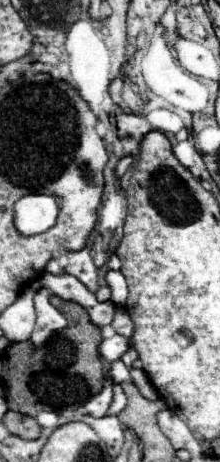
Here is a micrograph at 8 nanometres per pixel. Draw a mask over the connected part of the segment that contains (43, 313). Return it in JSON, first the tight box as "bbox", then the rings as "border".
{"bbox":[32,289,66,347],"border":[[[38,289],[34,295],[34,305],[36,305],[36,327],[32,331],[32,343],[36,347],[40,347],[54,331],[60,331],[66,327],[66,317],[62,315],[62,311],[58,311],[52,303],[50,303],[50,295],[48,289]]]}

